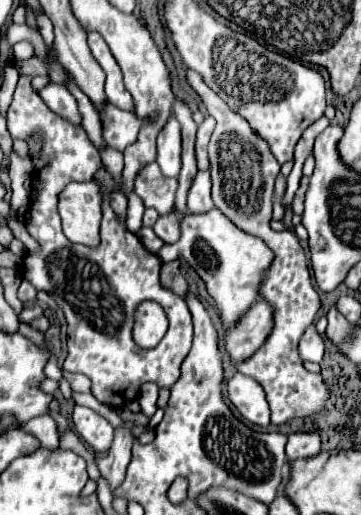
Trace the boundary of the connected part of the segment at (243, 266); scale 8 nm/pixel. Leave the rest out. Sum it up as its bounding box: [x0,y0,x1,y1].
[158,208,272,326]

